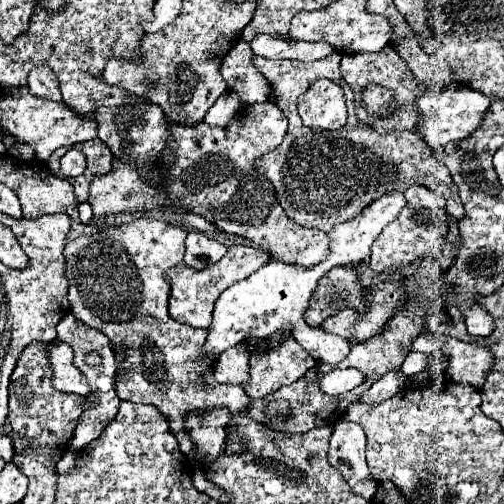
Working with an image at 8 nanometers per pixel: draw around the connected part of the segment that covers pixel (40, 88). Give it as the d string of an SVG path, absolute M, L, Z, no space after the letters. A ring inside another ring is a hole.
M35 67L29 73L29 91L35 97L41 99L51 99L51 101L61 101L61 91L59 83L55 79L55 73L49 71L49 67Z

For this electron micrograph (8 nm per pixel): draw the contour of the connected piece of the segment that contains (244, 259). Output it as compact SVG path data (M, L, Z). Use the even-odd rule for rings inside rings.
M233 245L227 249L225 257L221 261L217 261L215 265L203 269L203 271L195 271L191 267L187 267L185 263L179 263L177 267L169 269L165 279L171 285L171 293L169 293L169 315L179 321L179 323L187 323L191 327L199 327L199 329L207 329L211 325L211 311L215 305L215 299L219 297L221 291L225 291L227 287L231 287L233 283L249 277L251 273L255 273L257 269L261 269L267 263L267 253L255 247L245 247L245 245Z

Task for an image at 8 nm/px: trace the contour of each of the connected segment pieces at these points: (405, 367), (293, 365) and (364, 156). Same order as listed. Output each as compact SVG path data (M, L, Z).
M409 353L401 365L401 371L407 377L413 377L417 373L421 373L427 367L427 355L425 353Z
M249 339L245 343L251 349L251 357L249 357L249 381L243 383L243 389L251 399L267 397L269 393L275 393L279 387L299 381L311 367L315 367L315 359L311 359L311 355L293 339L281 341L277 349L267 347L265 339Z
M331 53L325 59L309 61L309 63L289 59L272 60L265 59L265 57L253 57L255 67L271 85L269 101L279 105L279 109L283 109L283 113L289 119L289 129L287 129L287 135L285 135L283 143L277 149L263 155L263 159L259 159L259 163L255 163L253 169L259 171L265 179L271 181L271 185L275 189L275 195L277 195L281 207L285 209L287 217L293 219L301 227L311 227L311 229L319 229L319 231L329 233L337 223L353 219L355 215L359 215L359 211L363 211L367 205L371 205L381 195L387 195L387 193L393 193L393 191L403 193L411 185L423 185L423 187L431 189L433 193L437 193L439 197L445 199L445 203L447 203L445 209L447 209L449 215L461 219L463 217L463 203L459 199L459 189L455 187L453 179L449 177L447 167L435 159L435 155L427 147L427 143L413 131L393 131L389 135L379 135L377 131L371 131L371 127L363 125L355 117L353 93L345 95L347 109L349 109L349 119L347 119L345 127L329 133L329 131L311 131L309 127L303 125L303 121L301 121L301 117L297 113L297 97L307 91L307 85L311 85L313 81L317 81L321 77L327 77L327 79L335 81L337 85L343 85L345 81L341 77L339 61L341 61L339 53Z

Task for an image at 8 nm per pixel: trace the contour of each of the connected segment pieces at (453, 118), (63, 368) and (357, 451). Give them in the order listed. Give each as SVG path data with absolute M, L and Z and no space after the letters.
M449 87L439 95L427 91L417 99L417 113L423 115L419 133L429 143L429 147L441 147L453 141L457 143L461 139L467 139L467 135L473 135L473 131L481 127L487 107L489 107L489 99L477 91L471 91L469 87Z
M61 341L49 343L49 361L53 369L53 385L59 391L65 393L77 393L77 395L89 395L91 387L85 379L85 375L73 365L73 351L69 345Z
M345 419L335 423L335 431L331 435L331 447L327 459L333 467L341 471L347 479L351 491L355 495L363 495L371 499L379 481L371 479L369 467L365 463L365 433L357 423L349 423Z

